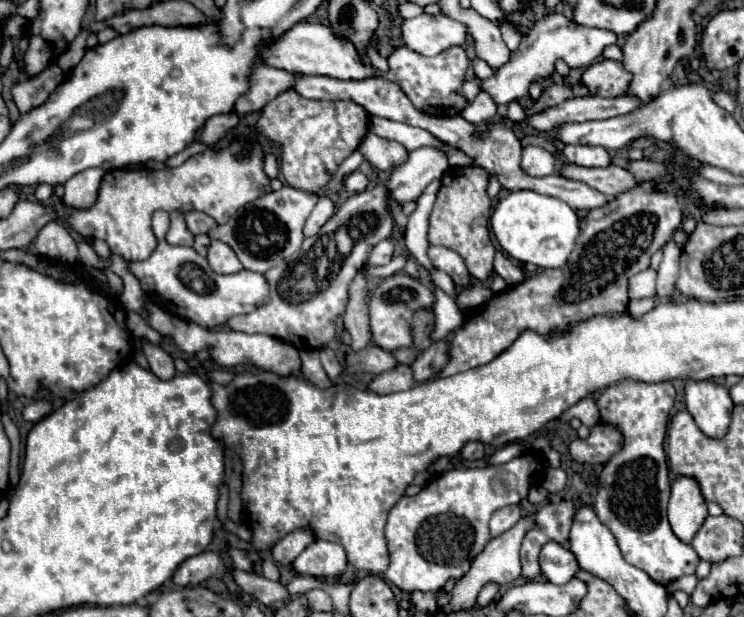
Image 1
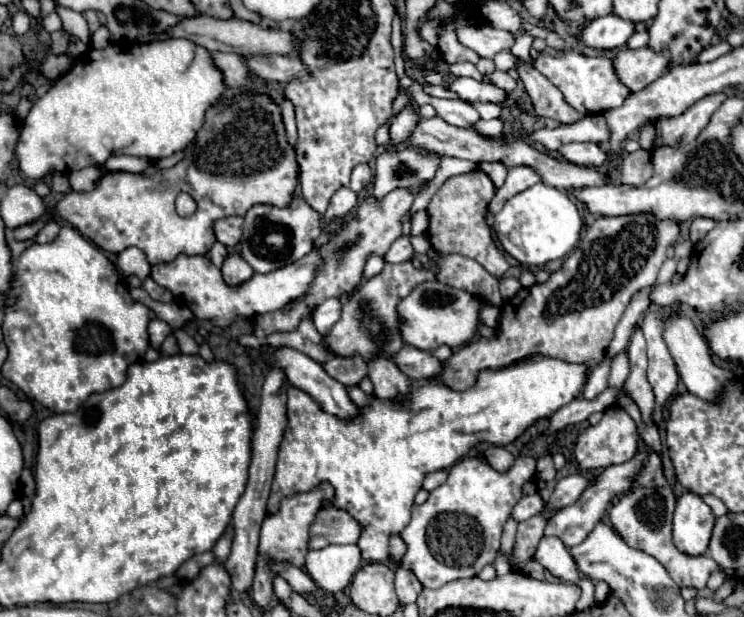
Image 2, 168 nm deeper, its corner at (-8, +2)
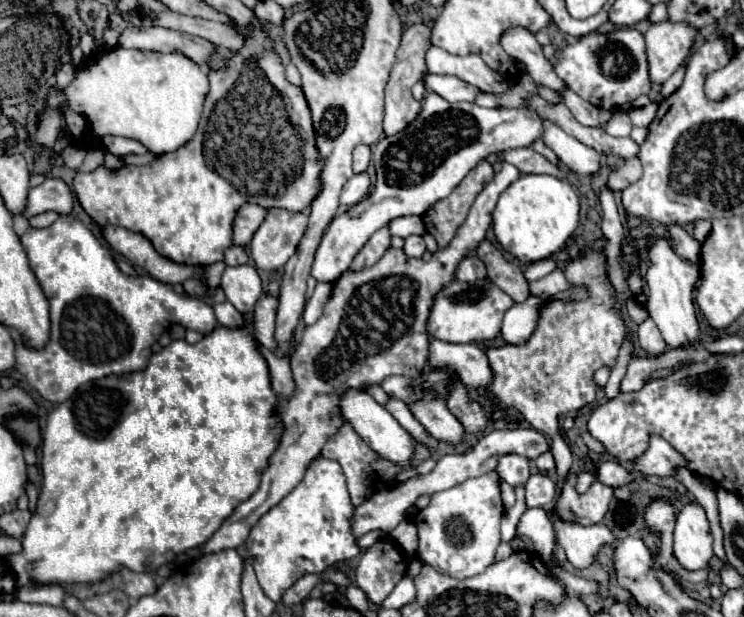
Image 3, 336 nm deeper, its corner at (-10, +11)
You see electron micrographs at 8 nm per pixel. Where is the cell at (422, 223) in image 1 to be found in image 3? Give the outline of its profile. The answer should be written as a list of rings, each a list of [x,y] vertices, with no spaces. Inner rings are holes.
[[[530,295],[524,303],[516,303],[504,315],[502,339],[510,345],[524,345],[534,333],[544,301],[536,295]]]

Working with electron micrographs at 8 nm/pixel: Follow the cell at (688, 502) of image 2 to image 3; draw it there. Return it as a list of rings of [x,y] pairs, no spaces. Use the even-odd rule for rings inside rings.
[[[698,503],[686,505],[676,519],[674,557],[688,571],[706,569],[714,557],[708,519]]]

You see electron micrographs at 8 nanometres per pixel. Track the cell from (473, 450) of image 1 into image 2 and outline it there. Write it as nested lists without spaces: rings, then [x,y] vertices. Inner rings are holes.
[[[490,446],[484,450],[482,456],[496,470],[508,470],[508,466],[512,466],[512,462],[514,462],[514,456],[508,450],[504,450],[502,446]]]

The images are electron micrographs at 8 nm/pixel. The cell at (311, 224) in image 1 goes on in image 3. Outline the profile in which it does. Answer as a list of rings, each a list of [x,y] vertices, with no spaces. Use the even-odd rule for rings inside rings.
[[[358,173],[344,185],[342,195],[340,195],[340,203],[342,205],[356,205],[368,195],[368,191],[370,191],[368,173]]]

